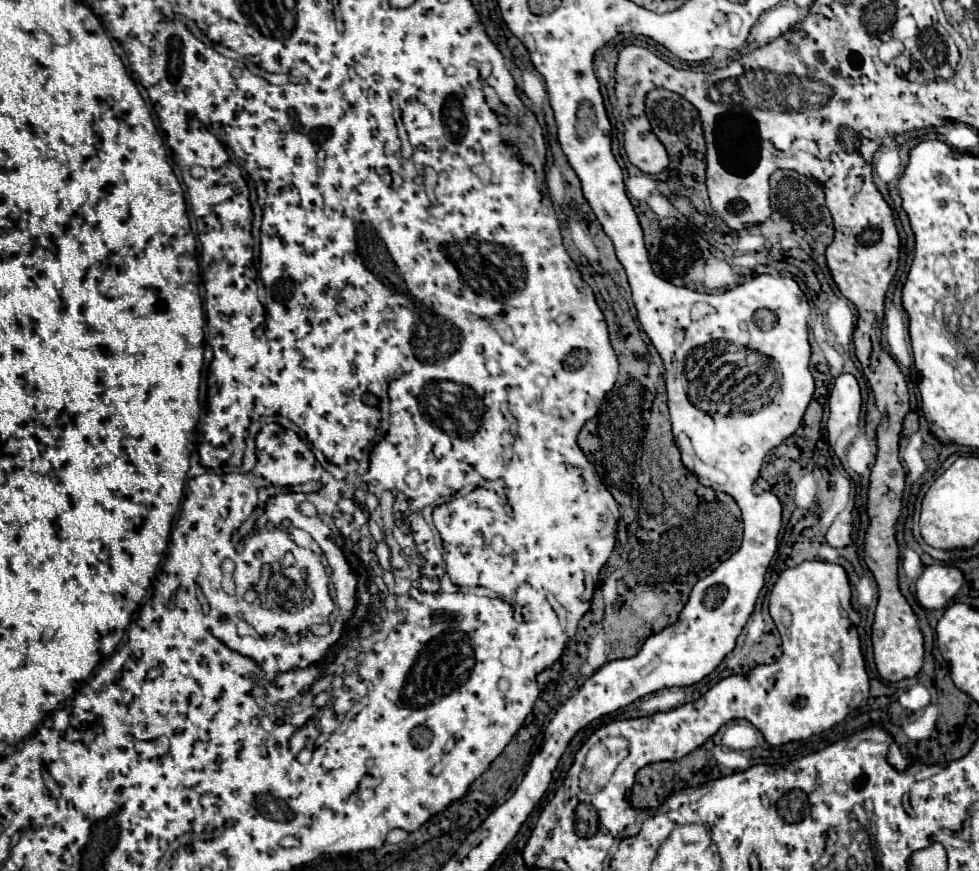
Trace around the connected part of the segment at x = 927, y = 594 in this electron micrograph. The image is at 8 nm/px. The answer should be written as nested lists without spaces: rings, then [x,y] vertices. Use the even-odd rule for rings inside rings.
[[[929,565],[917,579],[917,599],[925,609],[941,609],[961,589],[963,573],[947,565]]]

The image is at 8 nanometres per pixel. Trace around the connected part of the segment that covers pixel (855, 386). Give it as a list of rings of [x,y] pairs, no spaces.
[[[843,373],[835,379],[835,387],[829,397],[829,421],[827,429],[829,433],[843,433],[843,427],[857,425],[859,415],[861,415],[861,389],[857,379],[851,373]]]

